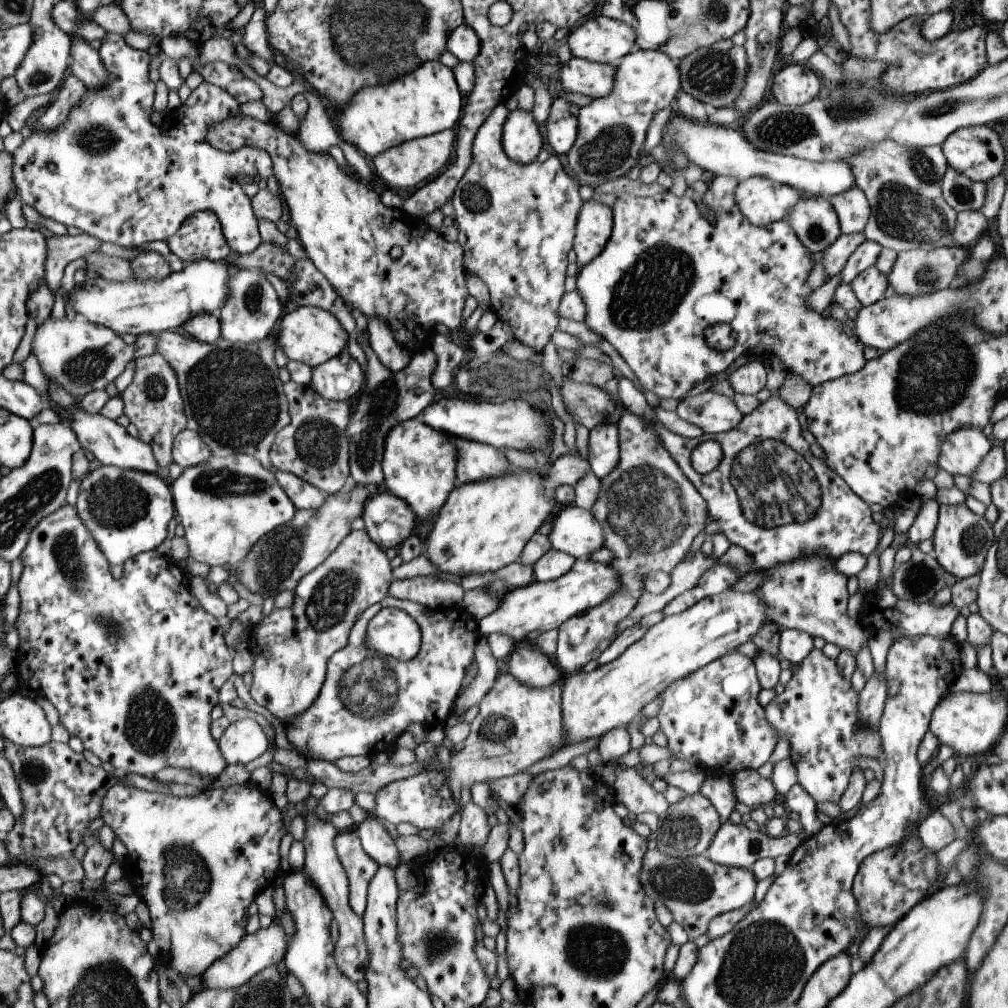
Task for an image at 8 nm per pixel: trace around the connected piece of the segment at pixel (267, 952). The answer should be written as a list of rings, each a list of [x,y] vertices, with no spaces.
[[[272,921],[268,928],[260,927],[254,933],[244,935],[238,946],[208,966],[206,972],[202,974],[202,984],[206,990],[236,989],[242,984],[246,984],[252,976],[256,976],[264,968],[277,965],[285,957],[286,949],[286,932],[280,924]]]

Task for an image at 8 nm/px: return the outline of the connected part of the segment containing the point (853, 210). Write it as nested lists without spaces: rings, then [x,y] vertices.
[[[856,186],[842,194],[832,196],[829,201],[839,218],[842,234],[863,232],[868,222],[871,208],[866,195]]]

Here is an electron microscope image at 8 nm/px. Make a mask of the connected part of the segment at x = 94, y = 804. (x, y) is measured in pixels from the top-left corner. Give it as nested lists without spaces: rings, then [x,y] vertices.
[[[6,741],[3,755],[10,762],[18,781],[24,812],[22,818],[4,834],[8,850],[7,866],[36,858],[66,857],[92,834],[90,824],[101,817],[102,798],[121,780],[114,772],[94,766],[68,743],[50,741],[39,747],[23,747]]]

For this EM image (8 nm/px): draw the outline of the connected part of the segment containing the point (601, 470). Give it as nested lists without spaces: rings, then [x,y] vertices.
[[[604,422],[589,431],[588,464],[600,480],[606,478],[620,460],[619,430],[616,424]]]

